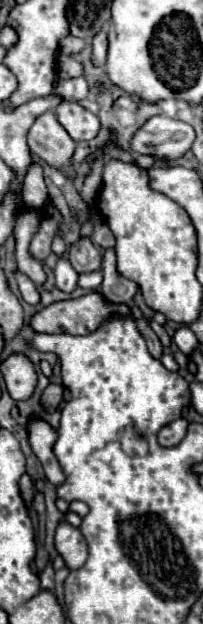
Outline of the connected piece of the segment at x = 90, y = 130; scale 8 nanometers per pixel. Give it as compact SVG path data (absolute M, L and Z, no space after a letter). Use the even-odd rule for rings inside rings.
M62 101L56 109L60 125L68 131L68 135L74 141L88 141L96 137L100 131L100 121L96 115L92 115L88 109L80 107L78 103L66 103Z

